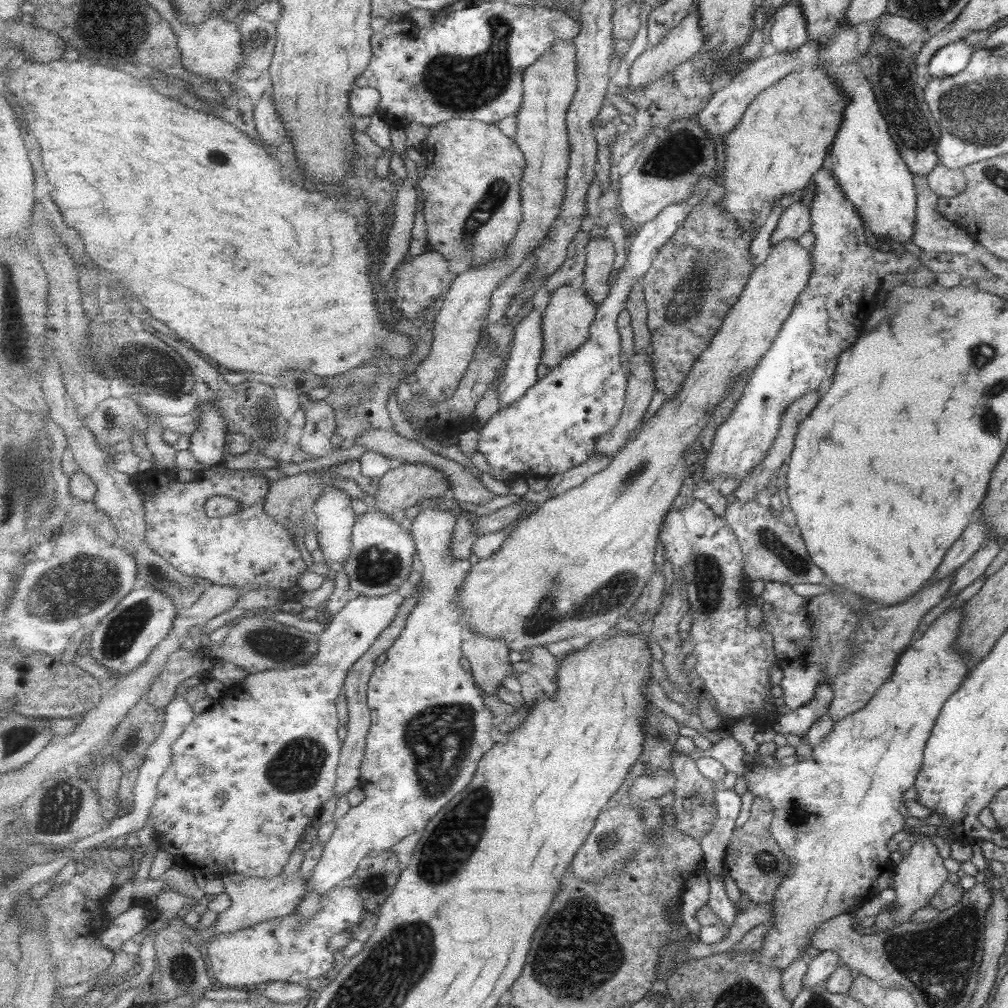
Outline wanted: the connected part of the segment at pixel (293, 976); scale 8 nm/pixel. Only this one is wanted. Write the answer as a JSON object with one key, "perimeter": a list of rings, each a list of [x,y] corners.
{"perimeter":[[[333,888],[329,893],[322,894],[322,909],[312,918],[291,913],[287,916],[273,918],[267,922],[260,922],[249,928],[242,928],[237,932],[219,934],[212,942],[207,942],[206,956],[209,967],[213,972],[213,978],[222,986],[233,988],[252,989],[255,984],[263,982],[285,981],[289,983],[304,984],[310,978],[318,978],[323,981],[323,974],[327,970],[335,968],[334,950],[329,950],[329,940],[335,934],[341,934],[346,929],[356,930],[361,924],[363,914],[363,898],[353,888]]]}

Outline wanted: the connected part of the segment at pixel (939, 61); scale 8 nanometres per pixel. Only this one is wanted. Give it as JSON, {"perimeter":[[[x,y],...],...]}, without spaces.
{"perimeter":[[[964,39],[943,45],[929,59],[926,66],[927,77],[949,77],[962,72],[973,51],[975,51],[974,46],[966,44]]]}

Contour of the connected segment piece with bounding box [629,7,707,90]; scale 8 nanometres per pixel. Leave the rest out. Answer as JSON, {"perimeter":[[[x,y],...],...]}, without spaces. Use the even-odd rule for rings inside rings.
{"perimeter":[[[695,7],[693,12],[687,15],[683,22],[673,28],[657,46],[652,46],[643,51],[633,62],[630,68],[630,84],[632,90],[643,90],[649,83],[660,80],[670,72],[673,72],[680,64],[694,58],[705,46],[706,34],[702,29],[700,12]]]}

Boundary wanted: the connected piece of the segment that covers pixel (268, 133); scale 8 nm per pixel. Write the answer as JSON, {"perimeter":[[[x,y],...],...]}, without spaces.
{"perimeter":[[[267,95],[261,96],[258,100],[254,114],[259,136],[265,144],[275,146],[275,144],[281,144],[281,140],[285,140],[287,131],[283,119],[274,108],[274,101],[271,102]]]}

